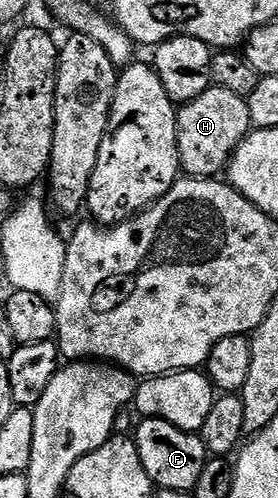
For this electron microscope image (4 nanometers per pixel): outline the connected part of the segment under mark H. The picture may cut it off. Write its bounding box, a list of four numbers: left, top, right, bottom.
[176,86,253,178]

